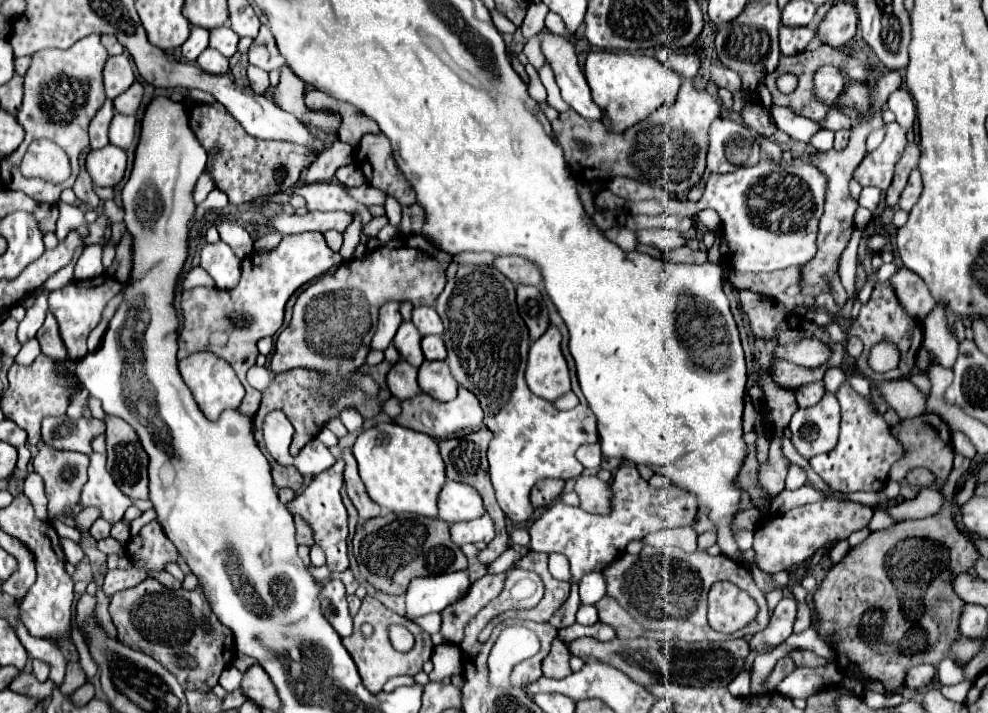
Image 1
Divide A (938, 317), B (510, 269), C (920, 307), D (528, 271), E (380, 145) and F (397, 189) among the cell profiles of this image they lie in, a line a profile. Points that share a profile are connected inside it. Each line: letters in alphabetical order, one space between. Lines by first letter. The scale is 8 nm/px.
A
B D
C
E F

